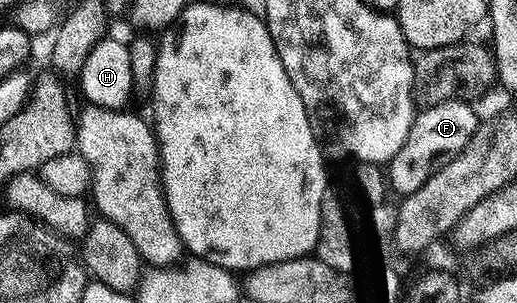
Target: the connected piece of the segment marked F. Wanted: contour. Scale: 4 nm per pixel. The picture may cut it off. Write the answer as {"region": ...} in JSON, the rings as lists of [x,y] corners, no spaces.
{"region":[[[457,99],[444,101],[440,105],[426,105],[415,114],[412,129],[408,129],[408,137],[404,145],[400,145],[400,153],[392,157],[388,164],[388,183],[391,188],[405,197],[416,193],[429,180],[436,168],[443,161],[459,155],[473,134],[476,133],[480,115],[473,111],[469,102]]]}

